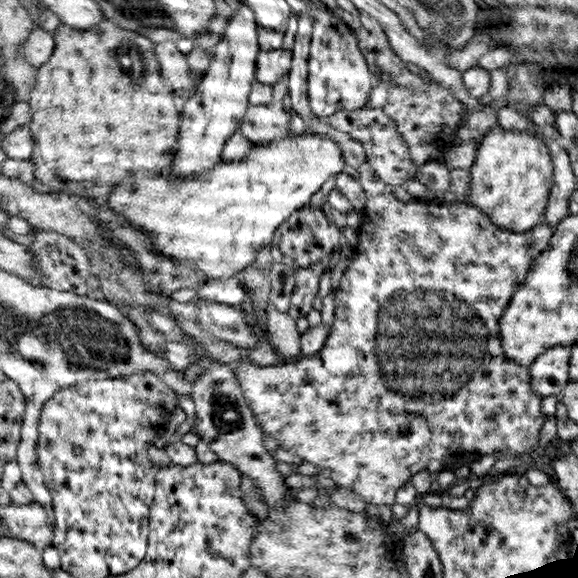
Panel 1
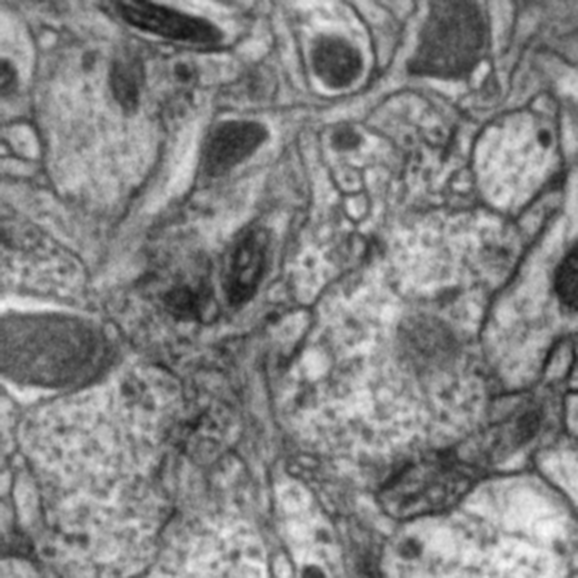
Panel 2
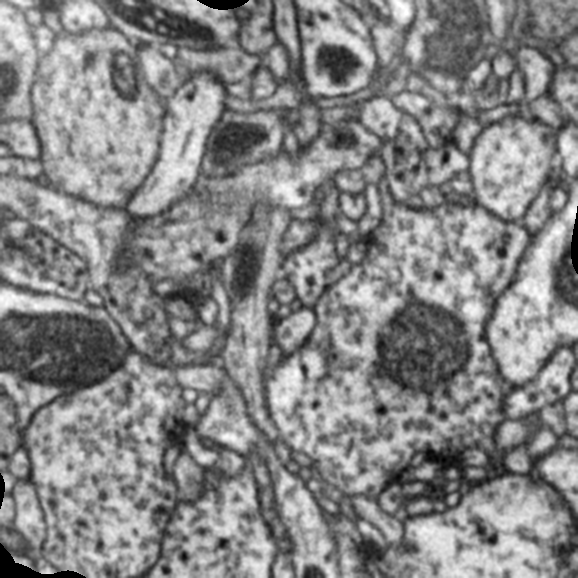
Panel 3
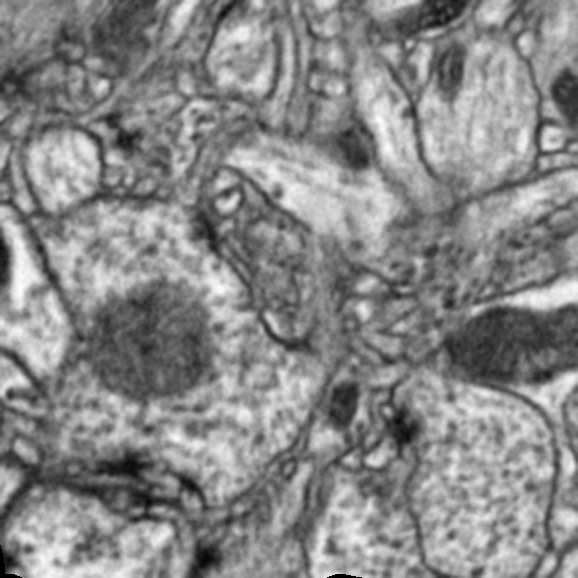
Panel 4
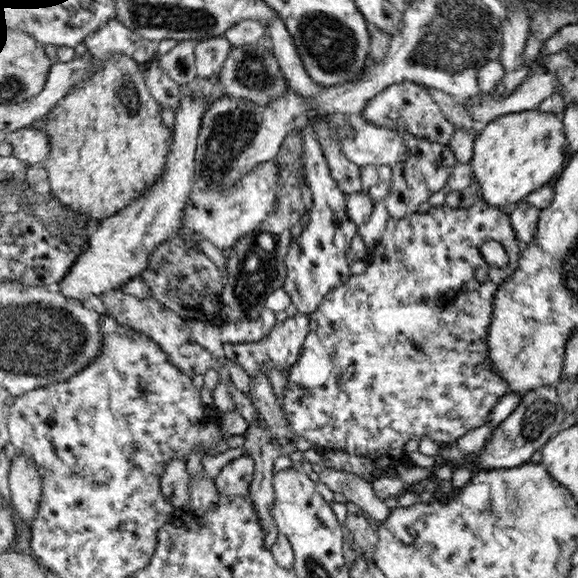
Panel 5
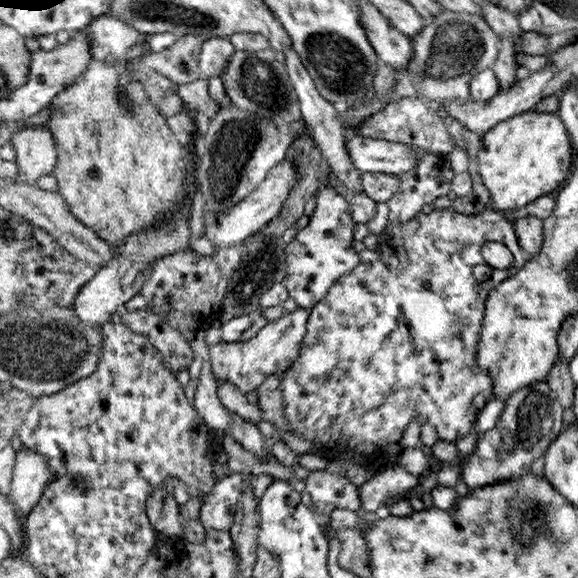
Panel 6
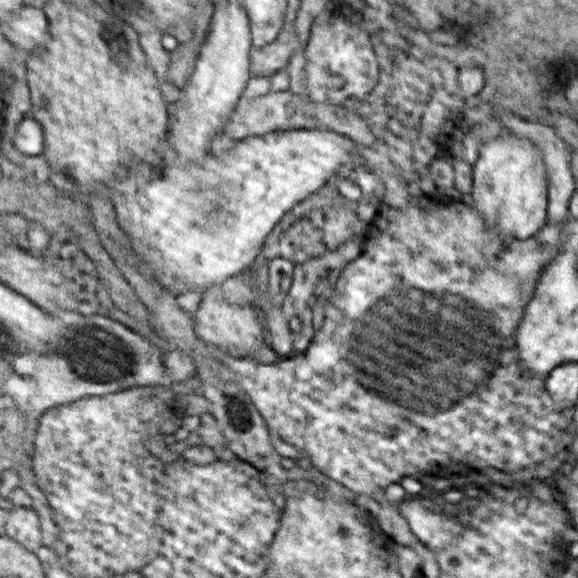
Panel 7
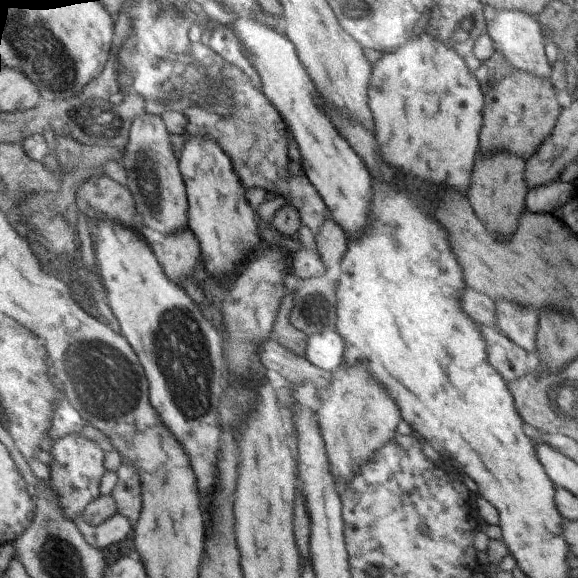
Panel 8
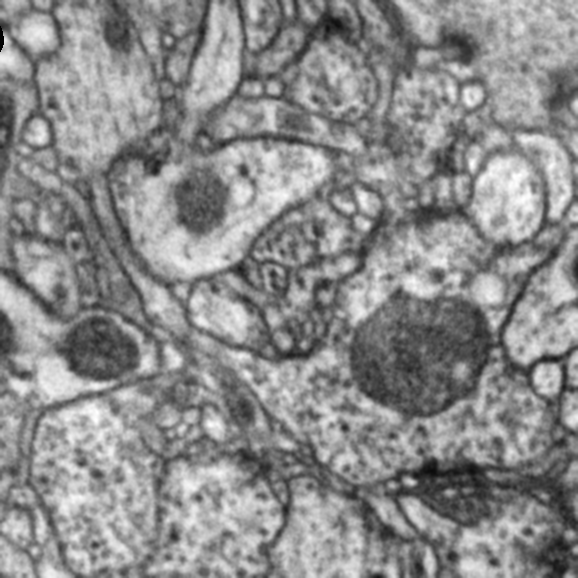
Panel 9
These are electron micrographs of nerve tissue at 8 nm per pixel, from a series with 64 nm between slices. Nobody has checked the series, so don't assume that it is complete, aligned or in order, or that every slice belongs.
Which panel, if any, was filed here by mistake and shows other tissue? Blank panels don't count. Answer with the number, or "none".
8

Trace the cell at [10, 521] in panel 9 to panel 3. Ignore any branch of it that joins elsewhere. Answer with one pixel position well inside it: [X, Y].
[31, 522]

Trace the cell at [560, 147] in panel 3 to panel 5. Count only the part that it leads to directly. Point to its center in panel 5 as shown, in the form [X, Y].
[577, 128]

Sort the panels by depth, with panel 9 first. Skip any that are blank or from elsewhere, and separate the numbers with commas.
9, 7, 1, 4, 3, 2, 5, 6

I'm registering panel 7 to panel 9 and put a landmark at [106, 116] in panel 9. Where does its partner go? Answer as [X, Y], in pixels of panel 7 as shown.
[103, 118]

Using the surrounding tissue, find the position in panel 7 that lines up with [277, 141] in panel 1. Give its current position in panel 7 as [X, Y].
[274, 136]

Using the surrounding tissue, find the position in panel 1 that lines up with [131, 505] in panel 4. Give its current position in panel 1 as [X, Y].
[454, 494]

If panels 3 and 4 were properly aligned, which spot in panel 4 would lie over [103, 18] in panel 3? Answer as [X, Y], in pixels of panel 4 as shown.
[466, 22]

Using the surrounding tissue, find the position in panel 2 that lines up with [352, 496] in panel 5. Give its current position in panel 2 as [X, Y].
[355, 507]

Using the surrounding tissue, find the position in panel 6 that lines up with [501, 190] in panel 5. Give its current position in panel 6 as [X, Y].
[507, 197]

